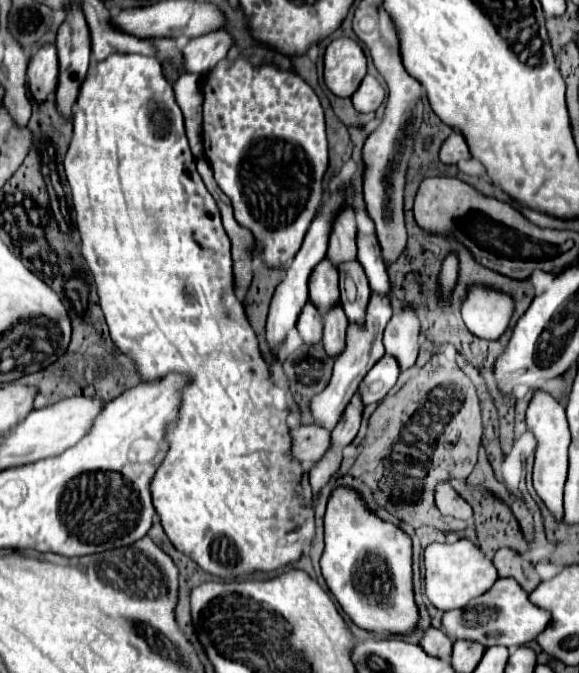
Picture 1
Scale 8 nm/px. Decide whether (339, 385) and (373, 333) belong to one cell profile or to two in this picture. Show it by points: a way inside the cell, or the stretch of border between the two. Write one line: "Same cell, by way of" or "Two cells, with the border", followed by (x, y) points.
Same cell, by way of (346, 368)

